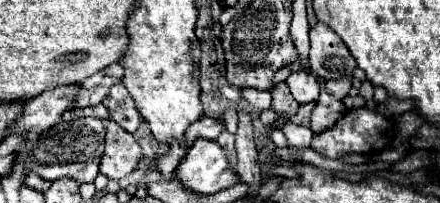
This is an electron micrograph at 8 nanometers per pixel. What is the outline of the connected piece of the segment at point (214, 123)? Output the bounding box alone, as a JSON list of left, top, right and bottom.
[188,116,224,144]

